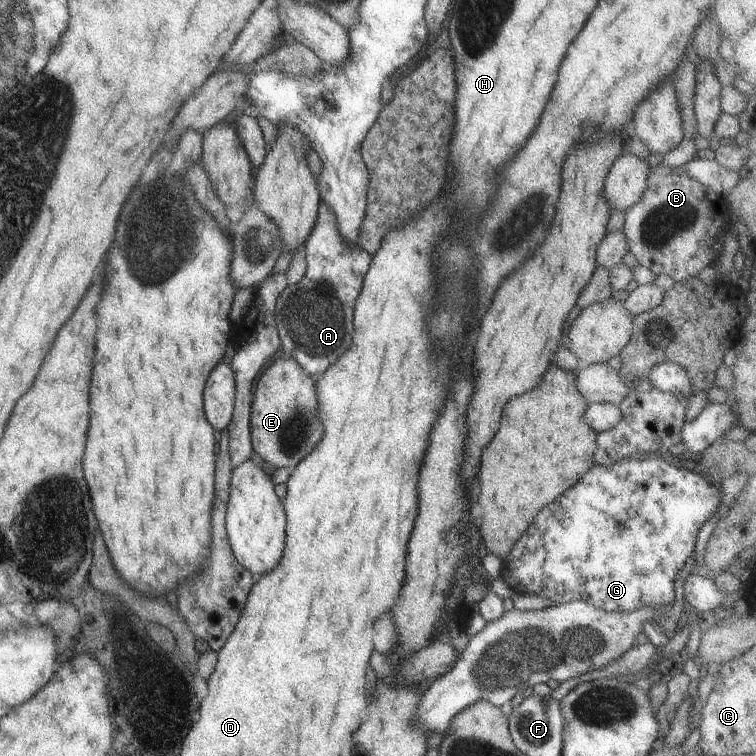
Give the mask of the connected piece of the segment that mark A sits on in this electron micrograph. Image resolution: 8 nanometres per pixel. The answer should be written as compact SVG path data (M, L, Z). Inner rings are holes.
M319 203L311 232L304 242L306 269L299 282L286 285L278 292L274 306L275 328L278 332L280 347L284 356L288 356L309 375L323 372L341 356L352 340L353 305L360 293L364 274L370 263L370 255L358 244L350 247L339 234L335 215L332 215L329 205Z

